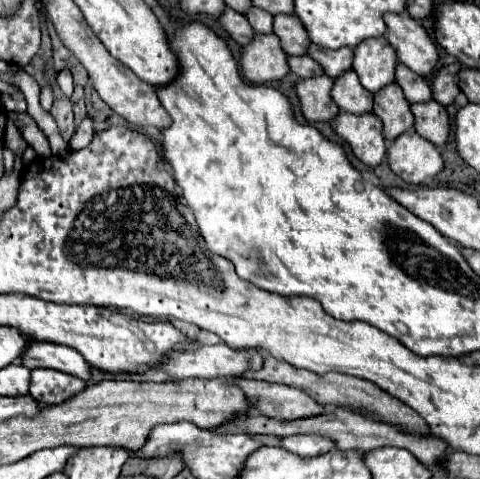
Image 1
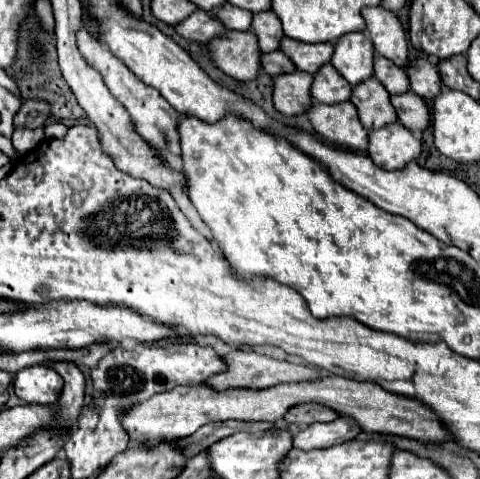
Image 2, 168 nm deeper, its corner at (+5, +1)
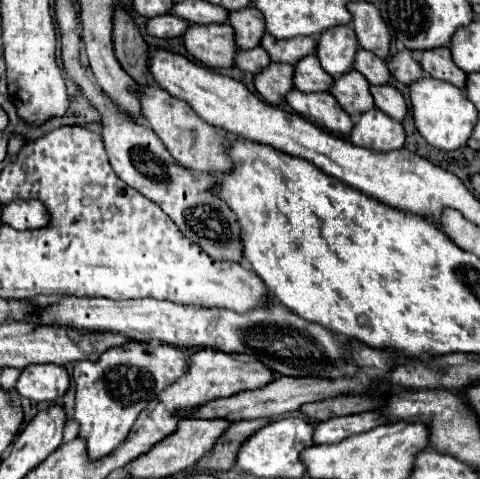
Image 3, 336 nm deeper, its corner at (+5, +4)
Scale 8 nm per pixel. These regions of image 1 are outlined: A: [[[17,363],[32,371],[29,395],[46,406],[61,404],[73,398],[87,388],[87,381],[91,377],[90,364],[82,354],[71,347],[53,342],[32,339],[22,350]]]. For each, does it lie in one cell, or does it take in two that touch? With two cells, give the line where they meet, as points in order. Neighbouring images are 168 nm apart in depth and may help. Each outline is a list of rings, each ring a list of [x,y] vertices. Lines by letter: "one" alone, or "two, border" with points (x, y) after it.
A: two, border (31, 370), (39, 367), (51, 367), (71, 373), (86, 381)

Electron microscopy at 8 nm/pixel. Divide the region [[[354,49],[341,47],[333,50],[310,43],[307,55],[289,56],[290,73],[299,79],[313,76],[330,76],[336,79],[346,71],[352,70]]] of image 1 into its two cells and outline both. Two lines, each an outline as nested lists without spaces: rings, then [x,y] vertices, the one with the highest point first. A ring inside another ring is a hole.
[[[310,43],[307,54],[324,69],[326,76],[333,79],[353,68],[354,49],[349,47],[333,50]]]
[[[308,54],[305,56],[289,56],[288,61],[290,73],[299,79],[325,75],[324,69],[318,65],[317,61],[313,61],[313,58],[310,58]]]

